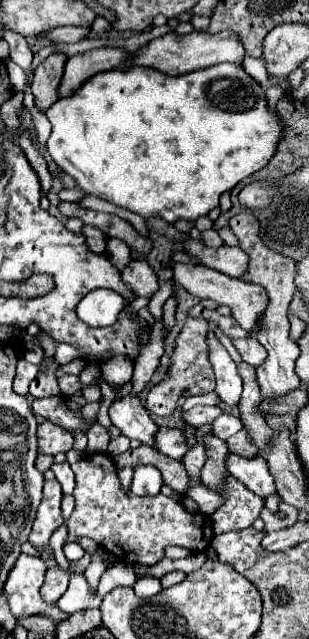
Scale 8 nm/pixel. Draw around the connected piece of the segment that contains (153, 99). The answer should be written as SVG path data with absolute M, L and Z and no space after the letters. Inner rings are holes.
M219 63L201 71L193 71L187 75L177 75L177 77L169 77L163 75L155 69L111 69L105 73L97 73L95 77L91 77L87 83L81 85L81 89L75 91L73 97L67 97L63 101L53 103L47 111L45 111L47 119L53 125L51 137L47 139L47 151L53 157L53 161L67 173L71 175L77 185L87 191L89 195L95 195L99 199L111 201L119 207L125 207L145 219L149 217L161 217L167 223L175 223L177 219L187 219L187 221L197 221L203 215L209 215L211 209L219 207L219 199L225 191L233 189L239 181L243 181L245 177L261 171L263 167L267 167L267 163L271 161L271 157L275 155L275 149L279 145L279 141L285 137L283 133L283 121L277 117L277 113L269 111L267 105L267 97L265 97L265 89L263 85L259 85L253 77L249 77L243 67L233 65L233 63Z

